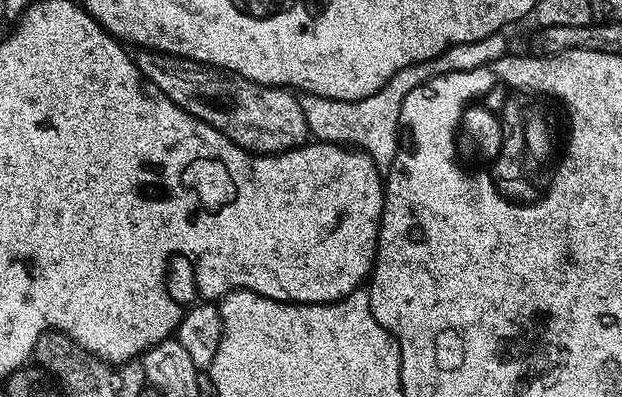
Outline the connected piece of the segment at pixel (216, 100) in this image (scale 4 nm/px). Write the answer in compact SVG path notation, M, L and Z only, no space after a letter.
M138 49L135 61L147 82L155 84L155 88L183 108L183 112L223 132L223 136L239 148L253 154L282 154L310 141L300 99L288 88L260 86L227 70L218 70L216 66L204 66L201 62L162 54L159 50Z

